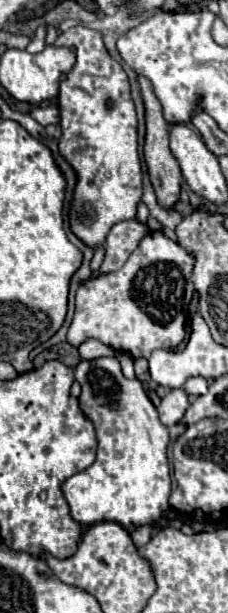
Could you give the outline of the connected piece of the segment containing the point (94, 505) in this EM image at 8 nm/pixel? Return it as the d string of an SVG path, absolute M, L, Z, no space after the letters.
M116 357L80 361L74 369L82 387L78 397L82 413L92 421L98 439L96 461L82 473L62 483L70 517L80 525L114 521L126 529L154 523L170 509L170 467L168 467L168 427L158 419L158 411L148 399L138 379L128 381Z

